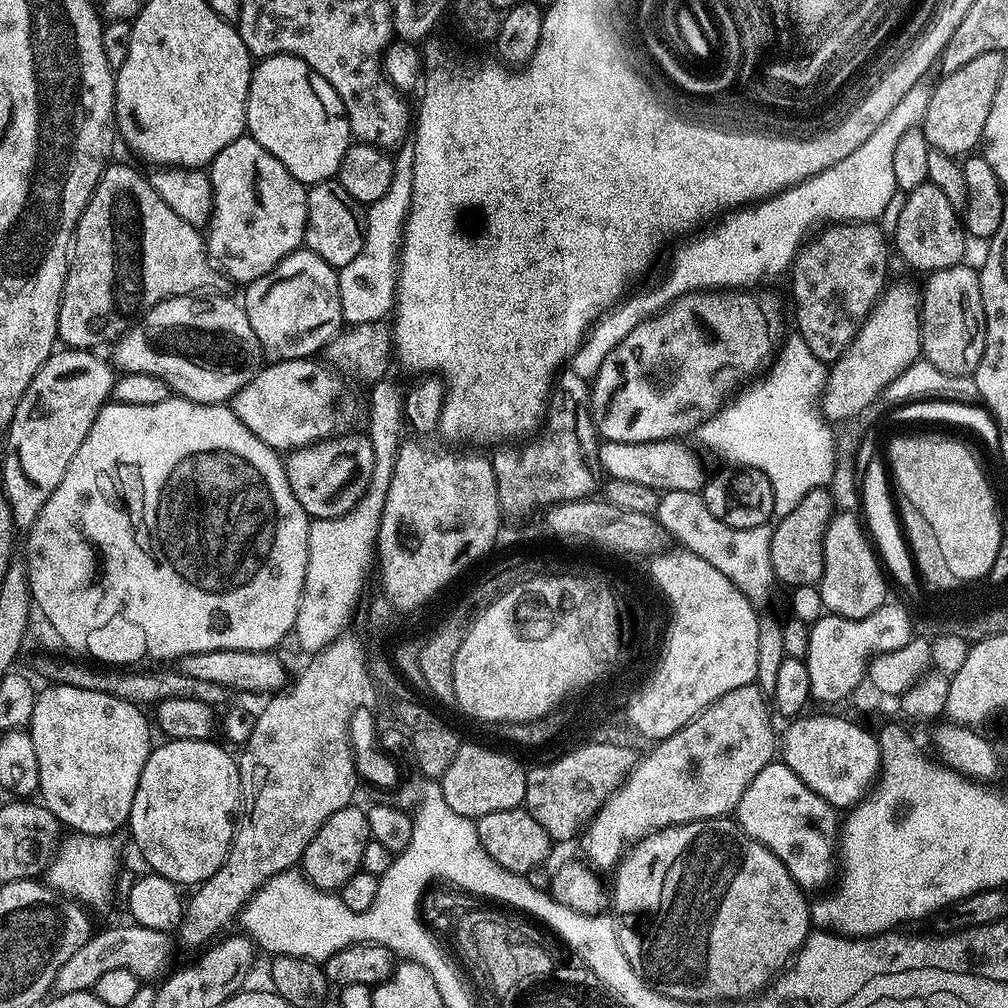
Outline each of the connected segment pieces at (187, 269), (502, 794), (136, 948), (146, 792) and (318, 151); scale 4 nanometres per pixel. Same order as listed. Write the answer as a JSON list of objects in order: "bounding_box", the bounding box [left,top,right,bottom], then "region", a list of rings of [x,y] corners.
[{"bounding_box":[56,163,230,350],"region":[[[109,163],[102,178],[76,223],[76,234],[72,237],[68,277],[64,283],[64,293],[60,299],[60,313],[56,335],[61,345],[68,348],[92,350],[104,340],[104,328],[113,324],[117,330],[125,327],[127,316],[139,317],[158,302],[175,296],[204,294],[211,290],[216,294],[229,291],[230,281],[216,267],[208,255],[208,245],[201,229],[190,226],[154,190],[151,179],[143,176],[128,164]]]},{"bounding_box":[439,743,526,818],"region":[[[461,743],[454,762],[446,766],[446,774],[439,777],[442,798],[454,814],[479,818],[494,814],[494,810],[514,810],[521,807],[526,794],[525,765],[520,765],[512,756],[504,752],[495,752],[492,748],[483,748],[480,744]]]},{"bounding_box":[54,922,173,992],"region":[[[127,922],[121,928],[108,928],[105,932],[97,931],[89,936],[88,941],[62,965],[58,970],[54,988],[61,992],[86,992],[95,989],[98,978],[110,970],[130,970],[141,982],[152,982],[152,979],[163,970],[172,956],[173,937],[166,932],[153,928],[143,928],[135,922]]]},{"bounding_box":[127,739,242,886],"region":[[[165,739],[163,743],[153,747],[146,758],[146,766],[142,766],[142,778],[138,778],[138,790],[134,794],[127,827],[132,828],[132,840],[155,875],[177,886],[199,886],[209,880],[228,857],[234,817],[242,804],[240,765],[237,757],[227,752],[227,747],[219,748],[212,740]]]},{"bounding_box":[246,56,354,186],"region":[[[266,56],[253,67],[246,118],[247,135],[254,137],[258,146],[270,150],[305,186],[333,179],[354,140],[334,86],[297,56]]]}]

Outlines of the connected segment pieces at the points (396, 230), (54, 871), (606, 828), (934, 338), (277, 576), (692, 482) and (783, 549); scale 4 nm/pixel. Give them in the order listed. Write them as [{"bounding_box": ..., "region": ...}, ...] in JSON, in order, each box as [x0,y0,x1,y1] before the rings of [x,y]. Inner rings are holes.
[{"bounding_box":[338,146,414,324],"region":[[[404,146],[395,153],[392,161],[390,186],[378,198],[378,202],[367,205],[364,241],[362,250],[354,262],[338,272],[338,298],[342,302],[344,324],[375,324],[385,319],[384,315],[394,306],[396,293],[396,273],[398,271],[398,249],[402,239],[404,219],[408,216],[410,198],[412,197],[412,179],[414,172],[414,153],[411,147]]]},{"bounding_box":[46,834,116,909],"region":[[[68,834],[65,840],[63,837],[46,868],[48,887],[89,909],[106,907],[112,900],[112,879],[116,876],[116,848],[111,842],[107,836]]]},{"bounding_box":[582,682,778,870],"region":[[[753,682],[722,694],[682,730],[653,743],[587,825],[582,836],[587,859],[597,869],[612,870],[620,863],[629,842],[658,828],[695,820],[719,820],[735,813],[746,786],[777,755],[778,736],[772,733],[771,715],[765,692]]]},{"bounding_box":[920,262,984,375],"region":[[[968,262],[938,270],[927,277],[928,285],[923,285],[920,302],[920,346],[923,359],[929,360],[938,370],[948,375],[968,375],[975,373],[984,349],[984,311],[982,310],[982,290],[980,274]]]},{"bounding_box":[26,398,310,661],"region":[[[170,398],[166,402],[158,402],[154,406],[130,406],[129,404],[118,404],[109,402],[101,408],[100,413],[94,418],[94,426],[90,426],[90,434],[82,438],[82,446],[78,446],[78,454],[70,458],[70,466],[66,466],[66,474],[62,474],[62,482],[54,486],[54,494],[46,498],[42,510],[38,514],[36,521],[32,523],[31,528],[27,529],[28,536],[28,560],[26,567],[28,570],[28,591],[32,594],[32,604],[40,607],[42,615],[48,619],[50,627],[56,631],[56,636],[65,644],[68,649],[76,654],[84,654],[84,644],[88,644],[88,632],[96,628],[96,624],[104,624],[108,616],[116,616],[116,608],[120,608],[120,614],[130,618],[135,624],[139,625],[139,639],[144,639],[144,648],[156,660],[179,661],[181,656],[198,654],[199,652],[209,652],[210,650],[246,650],[247,652],[270,652],[284,640],[284,635],[291,633],[296,626],[296,615],[298,606],[302,598],[302,586],[306,578],[306,562],[308,561],[308,525],[310,518],[306,510],[294,498],[294,490],[290,490],[290,482],[286,478],[283,459],[278,455],[277,449],[266,446],[262,438],[258,438],[237,418],[231,410],[231,407],[224,404],[199,404],[193,400],[183,398]]]},{"bounding_box":[600,440,706,493],"region":[[[604,440],[600,448],[600,464],[604,467],[605,477],[626,482],[639,482],[661,493],[674,490],[700,492],[706,483],[706,475],[698,457],[690,452],[684,442],[670,440],[651,440],[650,442],[614,442]]]},{"bounding_box":[770,487,832,589],"region":[[[827,487],[815,488],[790,510],[790,514],[779,517],[772,528],[770,562],[772,575],[777,581],[788,584],[789,589],[798,586],[819,585],[824,573],[824,539],[828,523],[832,521],[832,496]]]}]

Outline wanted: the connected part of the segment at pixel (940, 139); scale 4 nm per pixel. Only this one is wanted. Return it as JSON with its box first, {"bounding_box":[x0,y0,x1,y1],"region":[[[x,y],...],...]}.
{"bounding_box":[922,52,1006,156],"region":[[[1001,52],[980,54],[973,61],[968,62],[961,69],[947,73],[940,84],[933,87],[930,103],[924,115],[922,129],[931,149],[947,154],[947,156],[964,156],[973,151],[975,145],[983,139],[986,118],[989,117],[990,106],[993,105],[994,94],[997,93],[1001,72],[1006,67],[1006,60]]]}

